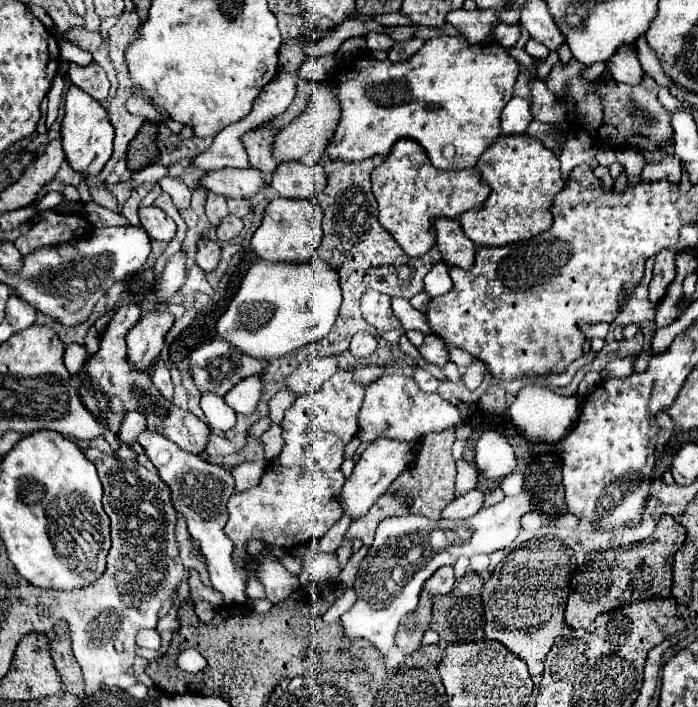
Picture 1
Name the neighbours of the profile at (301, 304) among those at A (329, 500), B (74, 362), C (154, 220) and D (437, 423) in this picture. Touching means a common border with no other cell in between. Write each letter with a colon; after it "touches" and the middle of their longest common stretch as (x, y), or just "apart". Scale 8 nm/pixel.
A: apart
B: apart
C: apart
D: apart

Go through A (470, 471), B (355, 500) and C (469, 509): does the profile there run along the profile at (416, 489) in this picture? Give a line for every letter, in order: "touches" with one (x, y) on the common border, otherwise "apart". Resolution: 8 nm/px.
A: touches (455, 479)
B: touches (391, 483)
C: touches (447, 505)

